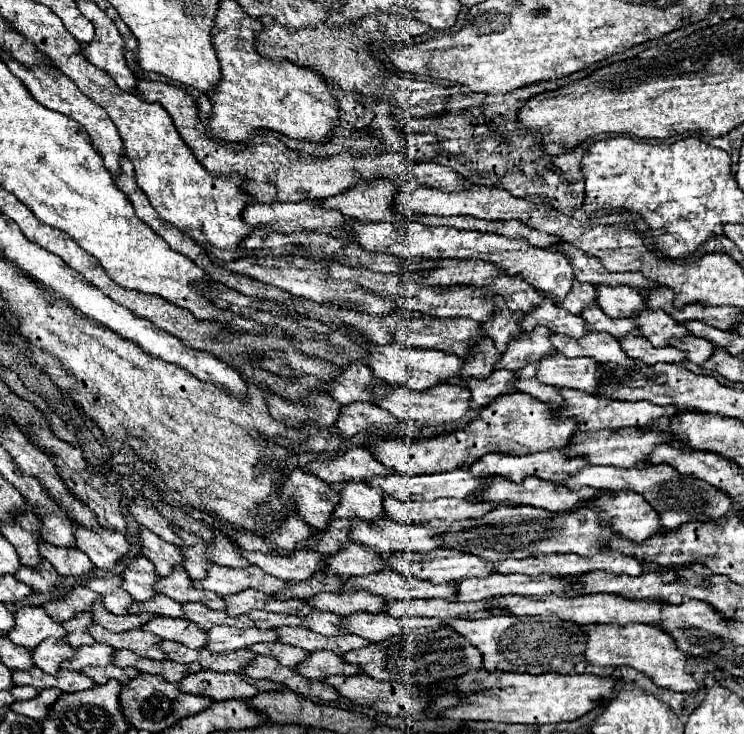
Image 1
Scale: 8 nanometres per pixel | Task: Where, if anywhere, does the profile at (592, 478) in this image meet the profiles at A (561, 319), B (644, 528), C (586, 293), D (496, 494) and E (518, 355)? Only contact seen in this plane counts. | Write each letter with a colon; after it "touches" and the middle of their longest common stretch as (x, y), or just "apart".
A: apart
B: touches (643, 498)
C: apart
D: touches (580, 488)
E: apart

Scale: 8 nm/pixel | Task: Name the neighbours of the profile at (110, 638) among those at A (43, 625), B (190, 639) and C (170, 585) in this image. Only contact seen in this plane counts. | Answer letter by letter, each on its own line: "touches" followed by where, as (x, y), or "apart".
A: apart
B: touches (152, 633)
C: apart

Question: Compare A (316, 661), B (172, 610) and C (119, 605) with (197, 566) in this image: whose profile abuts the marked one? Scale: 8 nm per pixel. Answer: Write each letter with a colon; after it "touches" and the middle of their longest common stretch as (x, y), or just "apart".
A: apart
B: apart
C: apart

